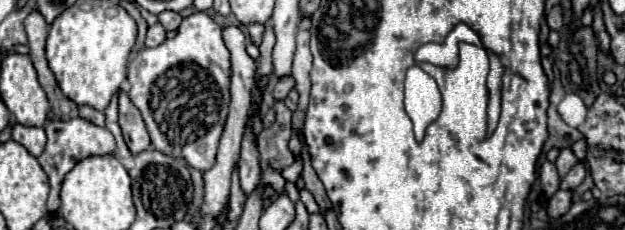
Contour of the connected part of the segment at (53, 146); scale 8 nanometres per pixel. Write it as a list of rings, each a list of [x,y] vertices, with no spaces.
[[[74,117],[74,119],[68,119],[68,121],[50,121],[46,127],[46,135],[48,135],[48,143],[46,143],[46,149],[42,151],[42,155],[38,157],[42,169],[46,171],[48,179],[50,179],[50,197],[48,197],[48,211],[54,213],[58,207],[60,207],[60,185],[64,181],[64,175],[78,163],[82,161],[84,157],[88,155],[104,155],[104,153],[112,153],[116,143],[114,143],[114,137],[112,133],[106,129],[106,127],[98,127],[82,117]]]

